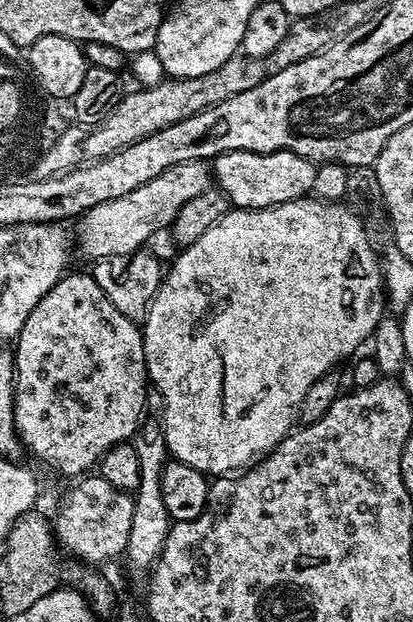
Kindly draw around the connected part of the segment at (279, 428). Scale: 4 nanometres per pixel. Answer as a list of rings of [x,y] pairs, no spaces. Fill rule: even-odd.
[[[313,196],[297,198],[263,210],[232,208],[220,221],[212,224],[212,228],[208,228],[208,232],[204,232],[196,244],[185,247],[169,263],[162,287],[152,300],[141,332],[146,373],[153,389],[155,386],[162,397],[162,436],[166,439],[166,449],[173,461],[188,464],[207,476],[230,476],[247,469],[259,458],[266,457],[291,433],[308,388],[312,388],[312,384],[316,384],[316,380],[325,374],[331,373],[335,369],[334,365],[344,361],[361,342],[371,341],[375,328],[384,317],[385,310],[382,309],[388,306],[388,294],[384,289],[382,262],[379,255],[378,258],[374,255],[370,234],[358,214],[361,213],[357,209],[342,202],[323,202]]]

